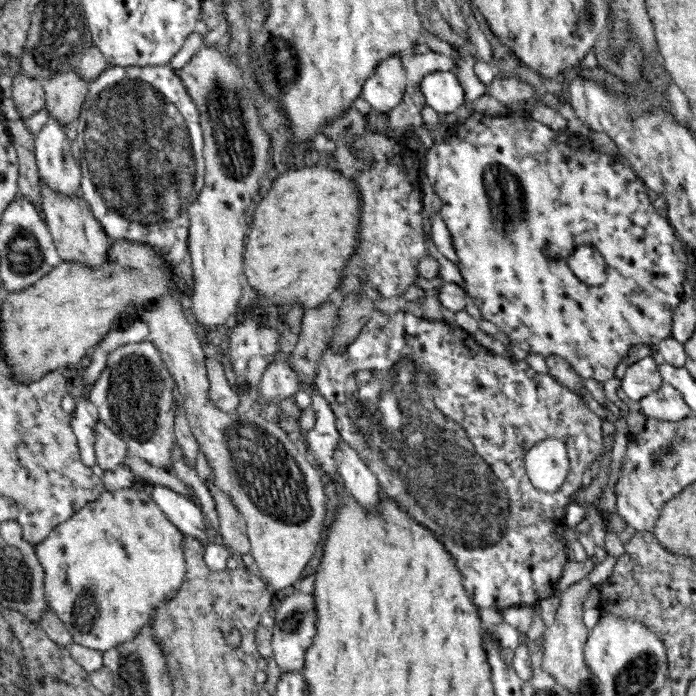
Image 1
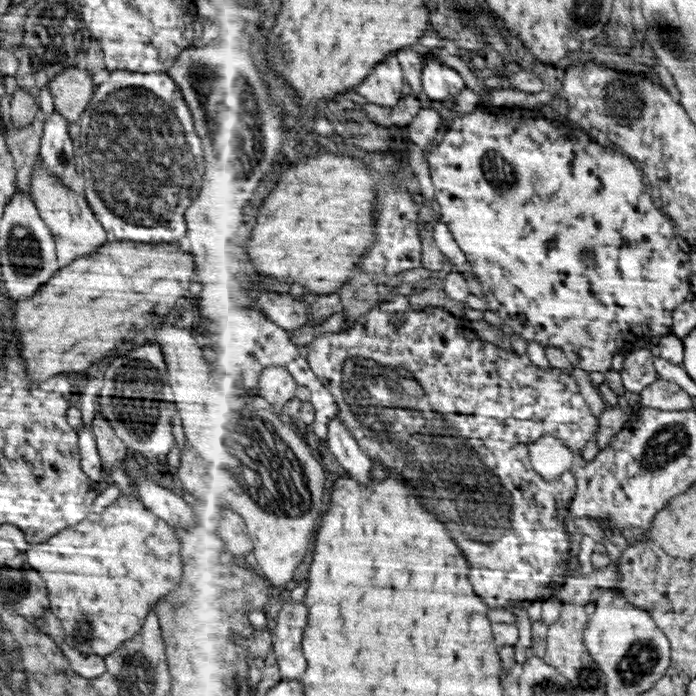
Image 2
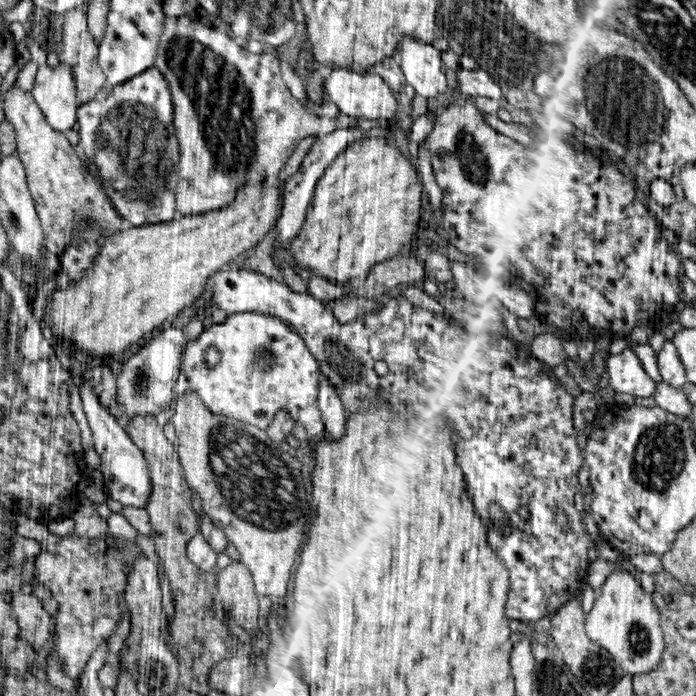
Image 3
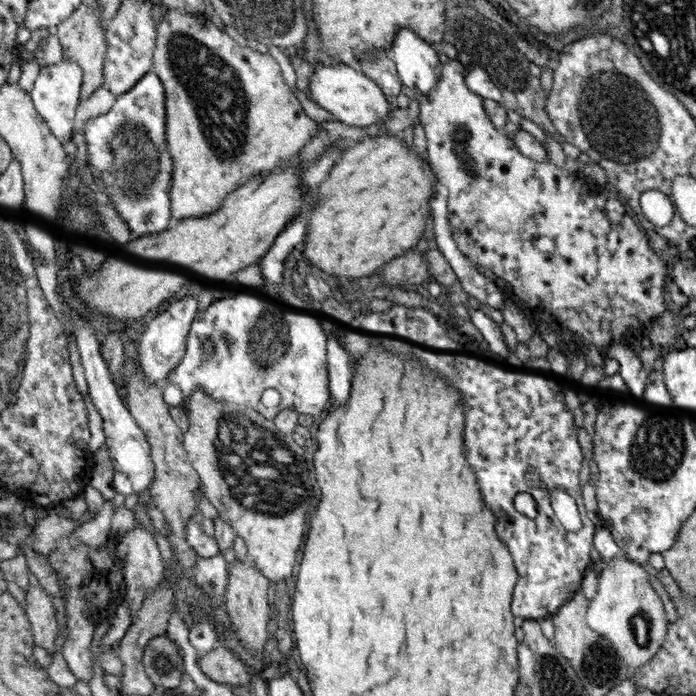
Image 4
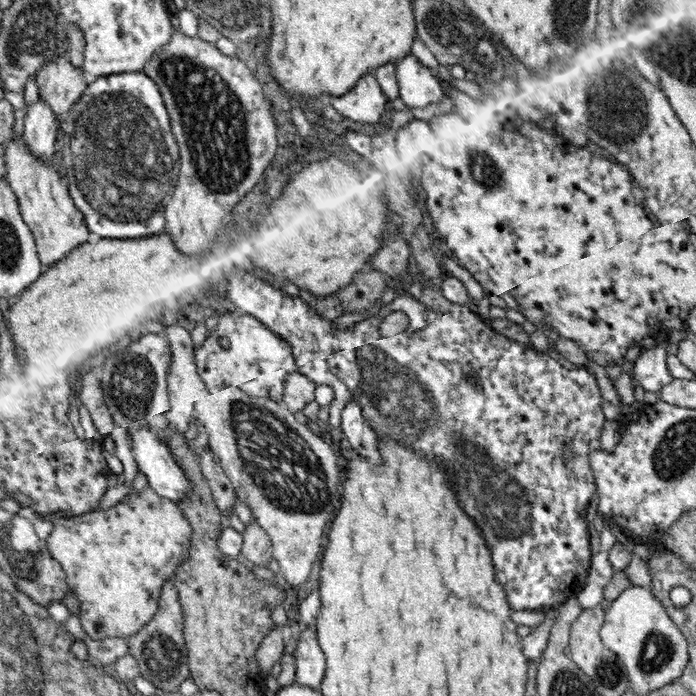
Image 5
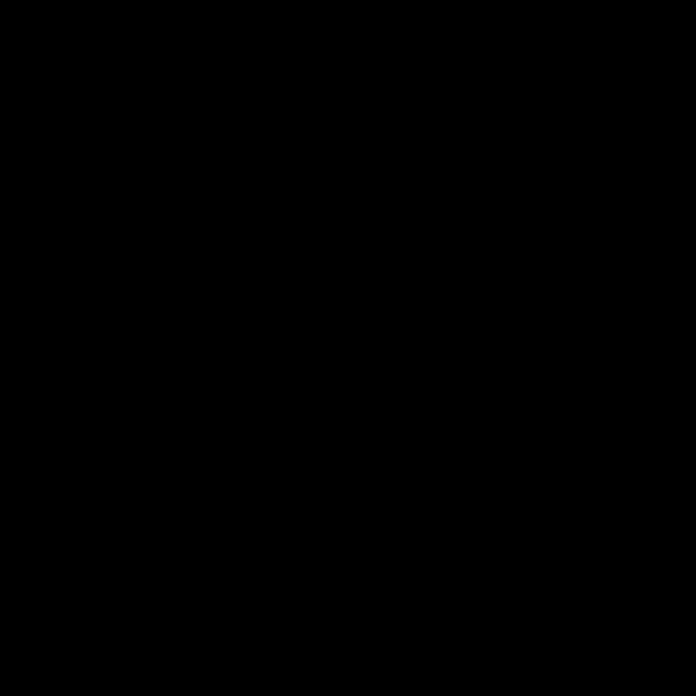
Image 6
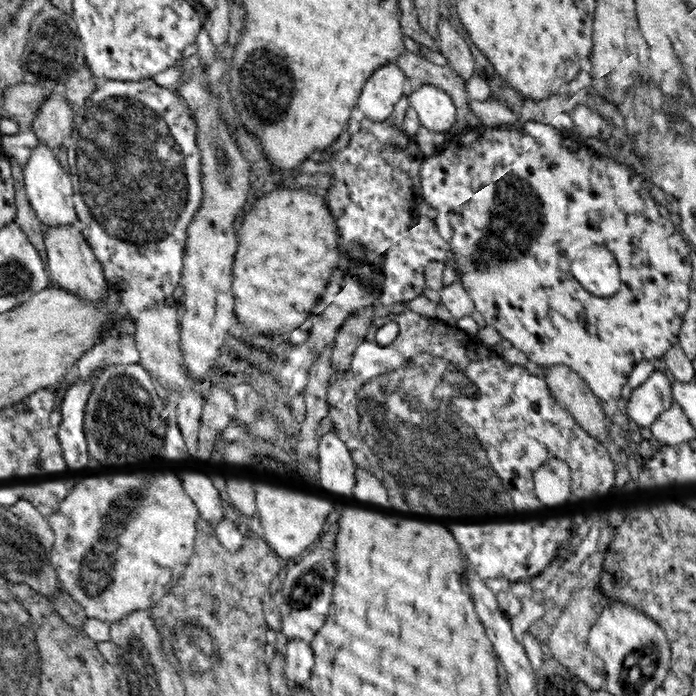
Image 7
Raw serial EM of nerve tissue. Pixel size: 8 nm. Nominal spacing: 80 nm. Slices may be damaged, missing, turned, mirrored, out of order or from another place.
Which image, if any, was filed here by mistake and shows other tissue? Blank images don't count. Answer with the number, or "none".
none

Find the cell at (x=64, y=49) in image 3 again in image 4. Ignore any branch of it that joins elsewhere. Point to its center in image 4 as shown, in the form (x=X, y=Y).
(x=83, y=37)

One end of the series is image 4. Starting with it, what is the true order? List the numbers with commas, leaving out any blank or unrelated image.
4, 3, 5, 2, 1, 7

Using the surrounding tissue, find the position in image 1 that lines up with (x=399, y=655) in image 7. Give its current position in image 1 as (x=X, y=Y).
(x=391, y=678)

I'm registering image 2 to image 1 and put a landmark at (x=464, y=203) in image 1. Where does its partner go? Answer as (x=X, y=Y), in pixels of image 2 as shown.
(x=464, y=197)

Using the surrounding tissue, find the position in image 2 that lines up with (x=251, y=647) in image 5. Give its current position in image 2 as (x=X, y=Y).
(x=232, y=649)

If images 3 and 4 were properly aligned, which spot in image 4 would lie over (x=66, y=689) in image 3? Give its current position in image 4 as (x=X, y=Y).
(x=70, y=679)

